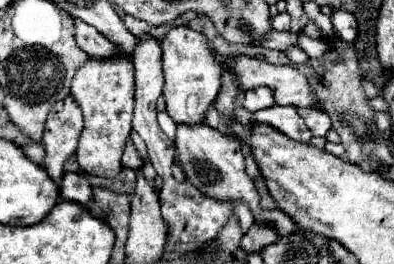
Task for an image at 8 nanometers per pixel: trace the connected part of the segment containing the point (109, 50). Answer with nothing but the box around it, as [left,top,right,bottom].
[75,20,121,58]

